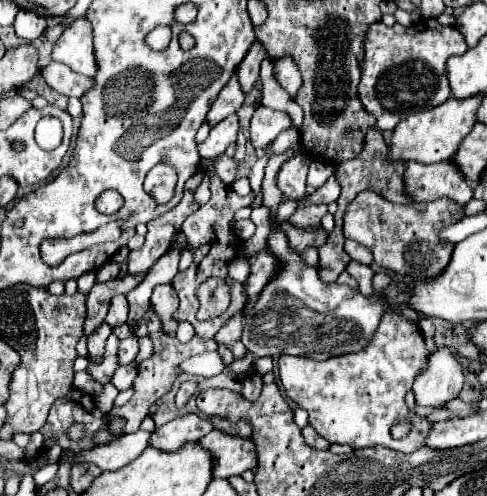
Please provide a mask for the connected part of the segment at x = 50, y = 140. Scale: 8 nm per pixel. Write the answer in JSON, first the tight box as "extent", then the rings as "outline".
{"extent":[35,117,63,151],"outline":[[[54,117],[42,118],[35,128],[35,140],[46,151],[51,151],[60,145],[63,137],[61,122]]]}

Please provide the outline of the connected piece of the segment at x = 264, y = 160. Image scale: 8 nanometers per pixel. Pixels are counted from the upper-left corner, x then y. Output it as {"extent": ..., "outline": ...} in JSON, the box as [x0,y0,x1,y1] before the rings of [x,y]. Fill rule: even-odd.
{"extent":[248,154,270,205],"outline":[[[269,154],[267,156],[264,156],[262,158],[259,158],[255,165],[252,167],[251,172],[248,176],[250,186],[252,191],[255,193],[255,199],[252,203],[252,205],[260,205],[262,204],[262,197],[263,192],[262,190],[262,181],[265,174],[265,167],[270,159]]]}

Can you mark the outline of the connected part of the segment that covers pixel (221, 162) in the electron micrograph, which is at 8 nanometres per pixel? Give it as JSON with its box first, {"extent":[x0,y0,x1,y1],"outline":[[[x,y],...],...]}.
{"extent":[214,155,238,183],"outline":[[[222,155],[214,161],[214,167],[216,167],[216,173],[218,177],[224,181],[224,183],[232,183],[234,177],[236,177],[236,169],[238,169],[238,163],[228,157],[228,155]]]}

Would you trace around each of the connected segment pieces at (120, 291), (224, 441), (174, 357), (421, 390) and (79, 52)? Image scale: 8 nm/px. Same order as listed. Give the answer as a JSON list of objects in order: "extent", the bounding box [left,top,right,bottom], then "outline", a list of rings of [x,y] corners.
[{"extent":[84,275,144,337],"outline":[[[128,275],[122,279],[112,279],[106,283],[96,283],[92,287],[92,291],[88,293],[88,301],[86,301],[86,323],[84,323],[84,335],[90,337],[94,333],[96,327],[100,327],[100,323],[104,321],[108,309],[110,309],[110,301],[114,295],[126,295],[130,293],[134,287],[138,287],[142,283],[144,275]]]},{"extent":[198,431,258,479],"outline":[[[210,431],[198,439],[198,445],[206,447],[206,451],[214,455],[214,477],[220,479],[242,475],[246,469],[254,469],[258,463],[252,439],[240,439],[222,431]]]},{"extent":[110,333,218,433],"outline":[[[154,333],[154,335],[152,335],[152,341],[154,341],[154,345],[156,345],[154,355],[152,355],[152,359],[146,359],[144,363],[140,363],[140,367],[138,367],[138,377],[136,377],[136,381],[134,381],[134,395],[132,395],[132,399],[130,399],[126,405],[122,405],[122,407],[112,407],[112,411],[110,411],[110,415],[122,417],[122,419],[126,421],[124,433],[134,433],[134,431],[140,429],[140,423],[142,423],[144,417],[148,415],[148,409],[150,409],[162,395],[166,395],[166,393],[170,391],[174,379],[180,375],[180,363],[182,363],[184,359],[188,359],[188,357],[192,357],[192,355],[198,355],[198,353],[204,353],[204,351],[216,351],[216,349],[218,349],[218,345],[216,345],[214,339],[202,339],[202,337],[198,337],[198,335],[196,335],[190,343],[180,343],[178,339],[172,339],[172,337],[164,335],[164,333]]]},{"extent":[412,347,464,407],"outline":[[[438,347],[428,361],[428,369],[416,379],[412,391],[416,405],[422,407],[446,407],[458,397],[464,385],[464,375],[454,353],[446,347]]]},{"extent":[52,17,96,77],"outline":[[[80,17],[70,27],[64,29],[60,39],[52,49],[52,61],[68,65],[74,73],[94,77],[96,75],[96,59],[92,45],[90,23]]]}]

